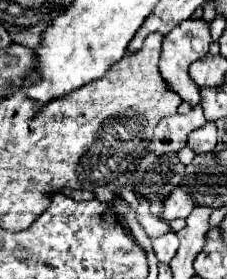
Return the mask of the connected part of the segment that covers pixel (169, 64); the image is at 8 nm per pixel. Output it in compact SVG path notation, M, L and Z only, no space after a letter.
M185 20L179 26L175 26L169 32L169 36L163 38L163 50L161 50L161 60L159 60L161 76L163 76L163 80L167 84L167 88L177 92L181 96L181 100L189 102L191 106L199 104L199 88L189 78L187 70L189 70L189 66L193 62L207 56L209 44L211 44L211 32L209 32L209 24L205 20Z

